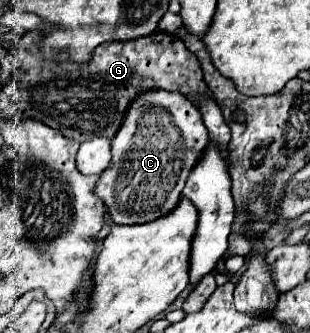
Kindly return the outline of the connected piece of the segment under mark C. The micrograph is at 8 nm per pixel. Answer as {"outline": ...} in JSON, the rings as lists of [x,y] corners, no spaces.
{"outline":[[[151,90],[131,102],[121,130],[111,142],[111,164],[95,184],[95,194],[103,200],[115,224],[147,224],[167,216],[181,200],[189,172],[209,146],[209,134],[199,110],[181,94]]]}

